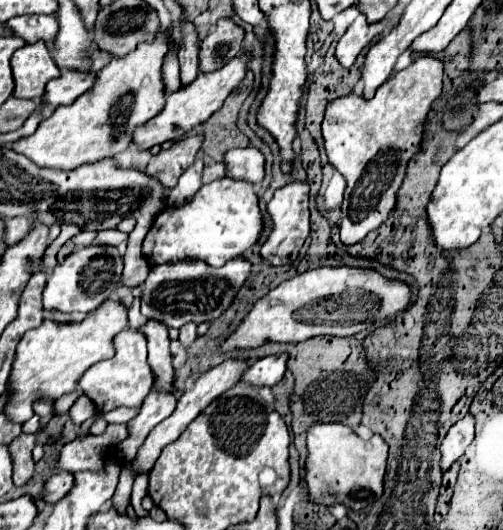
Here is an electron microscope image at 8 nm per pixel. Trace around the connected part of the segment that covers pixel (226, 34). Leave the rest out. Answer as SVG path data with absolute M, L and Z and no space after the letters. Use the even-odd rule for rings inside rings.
M228 18L218 20L216 28L200 42L200 72L208 74L226 66L240 54L244 30Z

